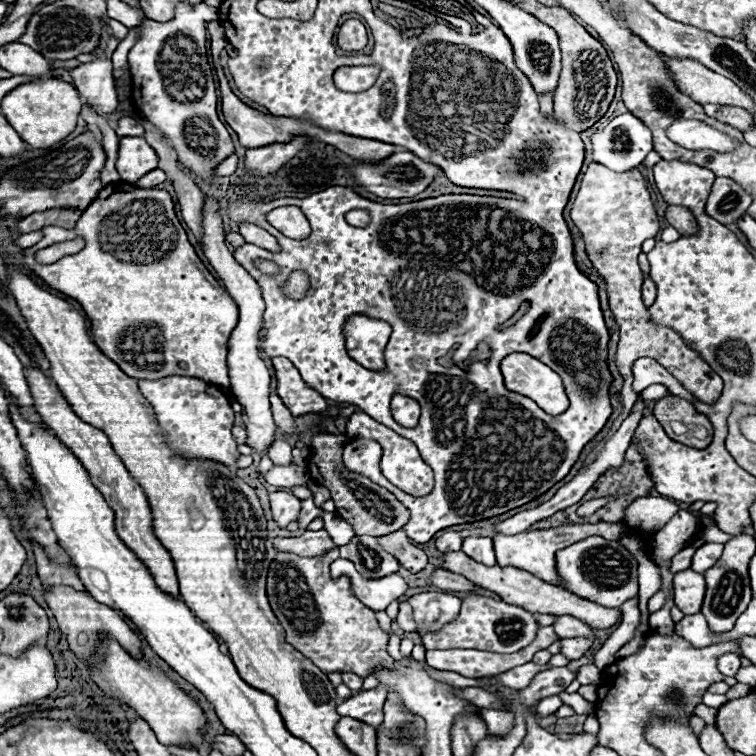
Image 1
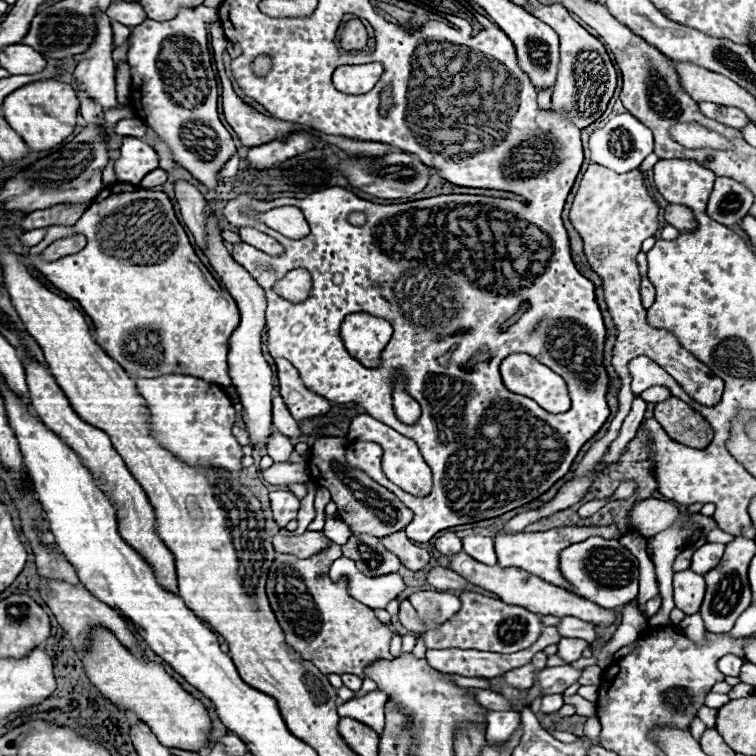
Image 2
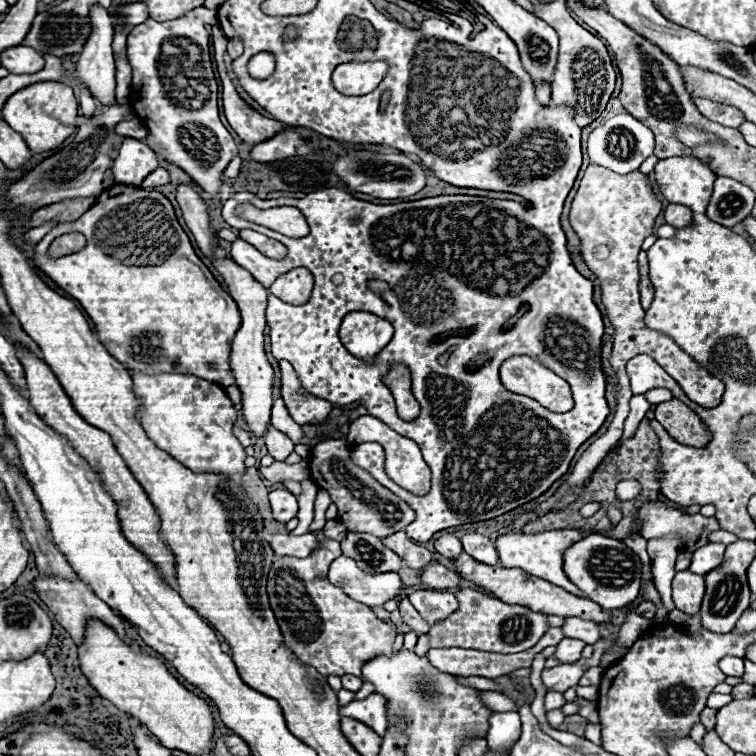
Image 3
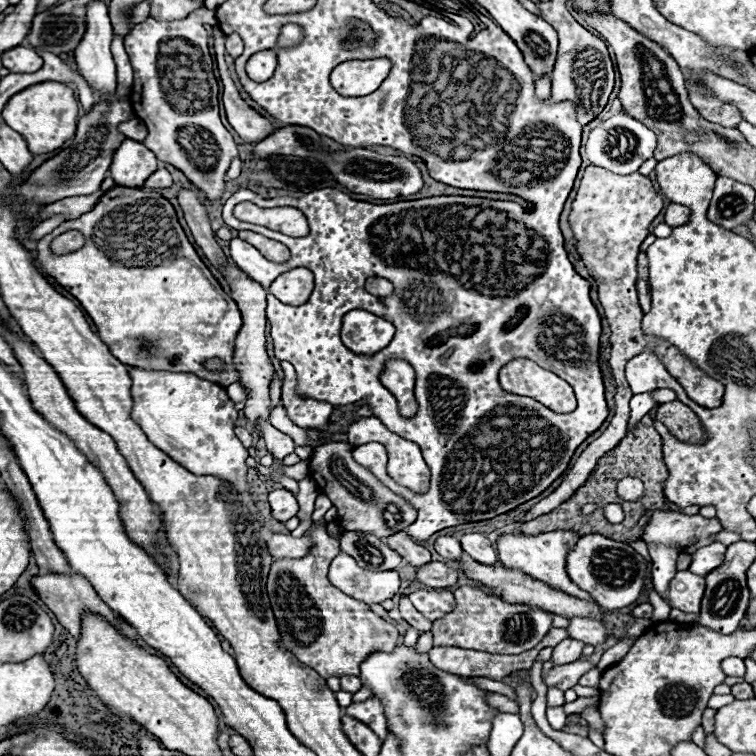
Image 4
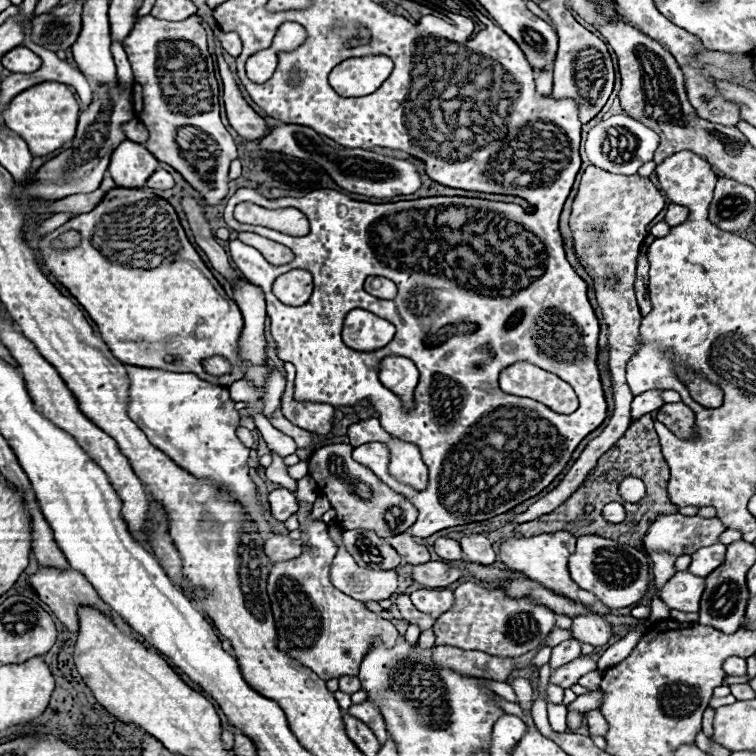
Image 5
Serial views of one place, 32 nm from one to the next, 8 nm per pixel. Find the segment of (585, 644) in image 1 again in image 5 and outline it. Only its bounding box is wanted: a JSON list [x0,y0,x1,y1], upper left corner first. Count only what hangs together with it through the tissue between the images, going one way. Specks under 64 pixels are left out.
[550,640,580,670]

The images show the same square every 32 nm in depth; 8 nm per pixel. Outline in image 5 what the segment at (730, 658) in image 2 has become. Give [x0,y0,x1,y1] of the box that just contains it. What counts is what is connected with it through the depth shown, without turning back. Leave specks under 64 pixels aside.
[724,656,746,676]

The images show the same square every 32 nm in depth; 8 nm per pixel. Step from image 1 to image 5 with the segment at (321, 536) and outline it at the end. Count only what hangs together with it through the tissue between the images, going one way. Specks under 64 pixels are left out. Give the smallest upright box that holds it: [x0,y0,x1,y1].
[264,534,302,564]

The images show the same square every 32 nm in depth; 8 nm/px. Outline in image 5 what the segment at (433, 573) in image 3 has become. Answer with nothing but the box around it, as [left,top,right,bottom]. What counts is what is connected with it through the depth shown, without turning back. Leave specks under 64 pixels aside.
[412,562,462,588]

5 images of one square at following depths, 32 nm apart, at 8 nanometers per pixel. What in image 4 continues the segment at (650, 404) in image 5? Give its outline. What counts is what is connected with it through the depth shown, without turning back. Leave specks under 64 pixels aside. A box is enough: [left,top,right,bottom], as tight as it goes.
[628,392,660,430]

